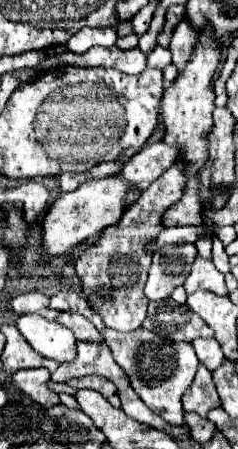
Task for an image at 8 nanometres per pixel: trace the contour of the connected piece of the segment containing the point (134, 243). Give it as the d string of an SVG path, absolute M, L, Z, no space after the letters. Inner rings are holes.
M177 159L149 189L141 193L141 197L129 205L127 213L121 217L121 221L109 229L105 229L99 239L89 245L81 257L77 259L77 275L83 281L83 293L91 301L93 311L99 313L107 327L117 331L133 331L143 325L147 317L147 305L149 299L143 293L145 281L147 281L147 269L151 265L151 251L147 251L147 245L157 239L157 231L163 229L163 213L181 199L185 185L189 183L189 177L185 175L185 161ZM97 283L111 287L113 299L97 299Z

